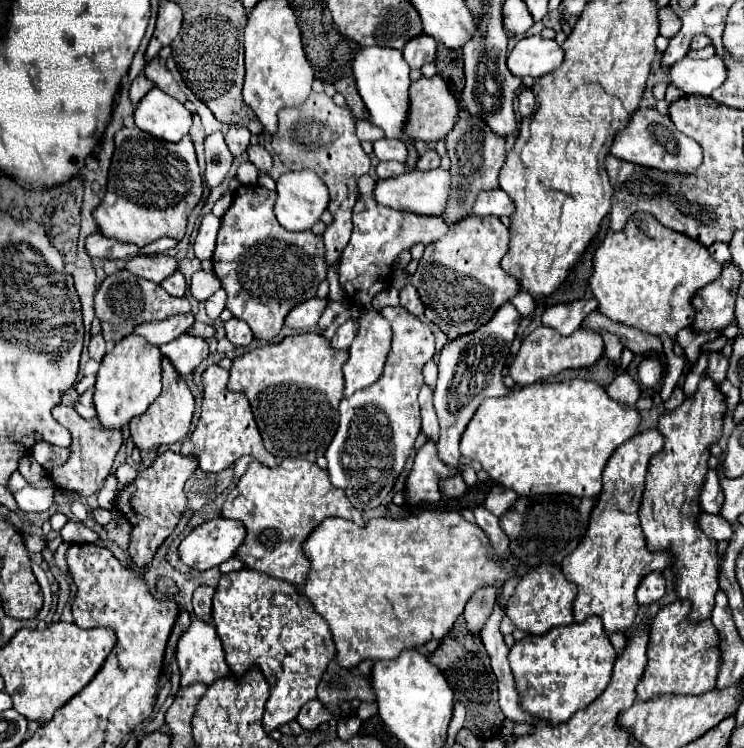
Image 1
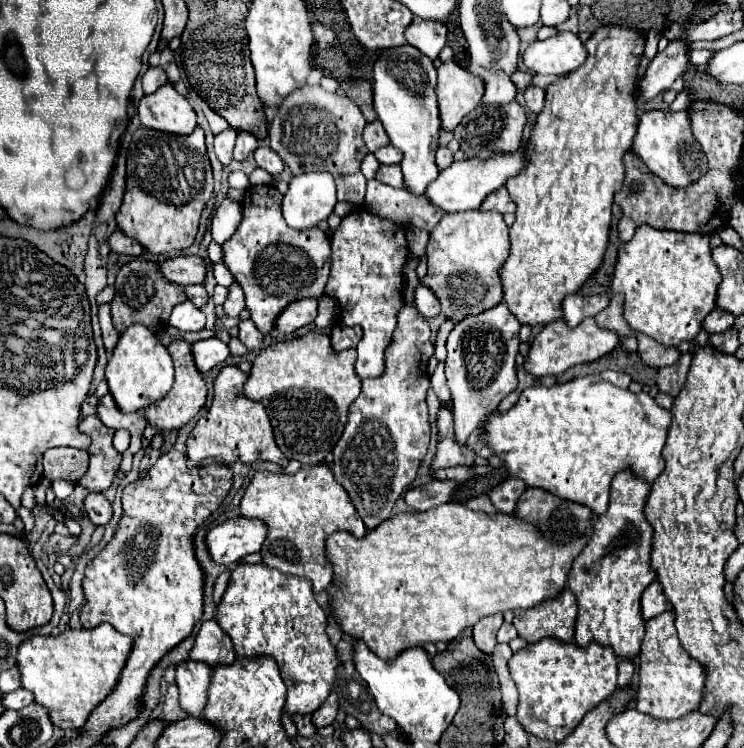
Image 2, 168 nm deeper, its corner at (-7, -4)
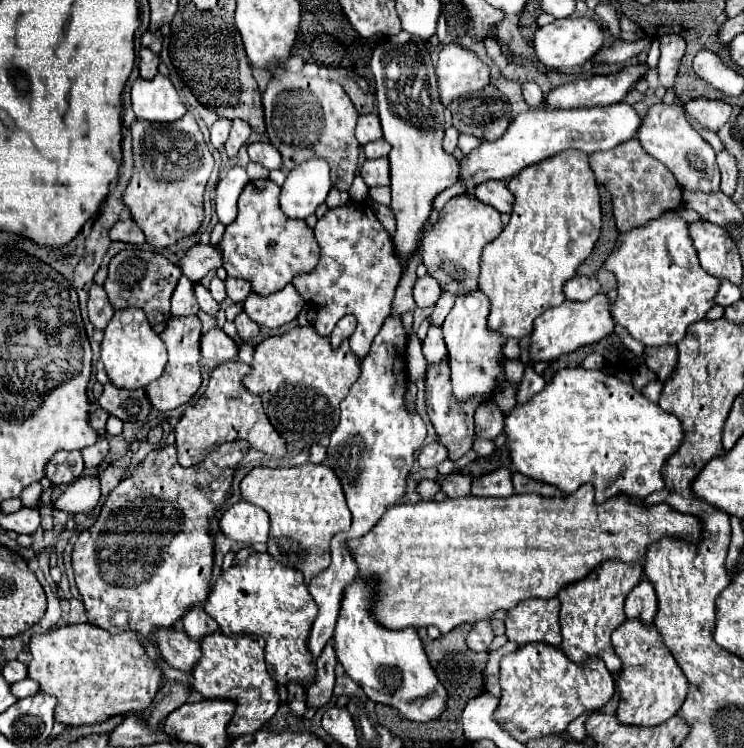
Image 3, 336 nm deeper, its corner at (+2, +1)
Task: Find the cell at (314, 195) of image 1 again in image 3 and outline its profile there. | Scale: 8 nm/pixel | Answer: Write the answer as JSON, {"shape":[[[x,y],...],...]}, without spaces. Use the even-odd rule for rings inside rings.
{"shape":[[[309,159],[293,169],[281,187],[281,209],[291,219],[305,219],[325,201],[331,189],[325,159]]]}

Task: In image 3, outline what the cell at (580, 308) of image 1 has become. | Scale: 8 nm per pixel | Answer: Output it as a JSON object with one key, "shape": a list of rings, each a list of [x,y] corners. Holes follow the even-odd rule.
{"shape":[[[575,275],[565,283],[565,297],[569,301],[585,301],[591,299],[593,295],[599,293],[599,281],[595,277],[585,277],[585,275]]]}

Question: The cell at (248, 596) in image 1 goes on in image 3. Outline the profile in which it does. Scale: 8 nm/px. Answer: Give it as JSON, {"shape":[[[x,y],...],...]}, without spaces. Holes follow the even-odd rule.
{"shape":[[[245,547],[237,551],[233,565],[217,577],[203,609],[219,623],[225,635],[249,633],[263,637],[267,643],[265,661],[268,672],[277,677],[275,681],[279,684],[294,682],[307,688],[313,683],[315,667],[307,649],[307,637],[317,615],[317,605],[307,591],[301,571],[281,567],[271,555]]]}

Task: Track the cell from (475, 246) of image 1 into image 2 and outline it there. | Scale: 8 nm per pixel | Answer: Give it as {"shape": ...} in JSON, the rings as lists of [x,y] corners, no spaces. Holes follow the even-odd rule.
{"shape":[[[480,210],[446,214],[430,232],[428,274],[422,278],[422,284],[438,296],[440,314],[458,324],[470,310],[490,310],[502,302],[500,268],[508,256],[510,238],[502,214]]]}

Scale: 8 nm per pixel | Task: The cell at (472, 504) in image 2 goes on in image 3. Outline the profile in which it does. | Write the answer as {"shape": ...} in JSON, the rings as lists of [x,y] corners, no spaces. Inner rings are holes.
{"shape":[[[449,473],[449,475],[437,475],[437,483],[447,497],[467,497],[471,491],[471,477],[465,473]]]}

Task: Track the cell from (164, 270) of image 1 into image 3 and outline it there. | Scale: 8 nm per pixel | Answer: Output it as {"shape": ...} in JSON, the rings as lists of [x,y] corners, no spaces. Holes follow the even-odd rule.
{"shape":[[[199,243],[187,251],[187,255],[181,259],[181,269],[191,281],[201,281],[211,269],[219,269],[223,265],[221,249],[211,243]]]}

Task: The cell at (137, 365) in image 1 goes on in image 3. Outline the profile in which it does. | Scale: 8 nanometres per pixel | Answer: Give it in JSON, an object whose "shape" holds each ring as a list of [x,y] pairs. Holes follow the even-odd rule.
{"shape":[[[127,307],[115,311],[103,333],[105,337],[101,341],[101,361],[113,385],[121,389],[139,389],[147,387],[163,373],[167,363],[165,343],[153,331],[149,321],[145,319],[145,313],[139,307]]]}

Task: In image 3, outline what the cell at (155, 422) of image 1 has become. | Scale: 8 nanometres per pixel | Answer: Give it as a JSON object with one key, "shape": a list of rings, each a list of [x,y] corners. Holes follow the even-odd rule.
{"shape":[[[171,317],[167,321],[165,331],[161,333],[161,339],[167,345],[169,351],[169,361],[167,367],[163,371],[163,375],[159,379],[155,379],[153,383],[149,383],[145,387],[147,397],[151,401],[151,405],[159,411],[171,411],[175,407],[181,407],[183,403],[189,403],[189,399],[197,393],[199,385],[201,385],[201,371],[199,371],[199,361],[201,361],[201,321],[199,317]]]}

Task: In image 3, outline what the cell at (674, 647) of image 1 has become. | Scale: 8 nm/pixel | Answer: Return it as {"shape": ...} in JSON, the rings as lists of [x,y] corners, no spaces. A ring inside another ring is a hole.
{"shape":[[[637,619],[625,621],[613,631],[611,643],[617,657],[623,661],[623,667],[617,675],[617,719],[625,725],[637,727],[653,727],[671,719],[687,697],[687,677],[673,659],[671,651],[663,645],[657,627],[645,625]]]}

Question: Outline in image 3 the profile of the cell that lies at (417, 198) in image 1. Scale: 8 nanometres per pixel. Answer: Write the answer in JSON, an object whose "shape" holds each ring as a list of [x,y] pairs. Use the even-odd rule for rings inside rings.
{"shape":[[[625,101],[605,107],[591,109],[529,109],[511,121],[505,135],[497,141],[485,141],[479,149],[465,155],[461,163],[461,177],[467,181],[467,187],[475,187],[487,179],[507,179],[517,175],[521,169],[539,163],[547,157],[553,157],[567,149],[577,149],[583,153],[613,149],[623,141],[629,141],[637,135],[641,127],[641,115],[637,109]]]}

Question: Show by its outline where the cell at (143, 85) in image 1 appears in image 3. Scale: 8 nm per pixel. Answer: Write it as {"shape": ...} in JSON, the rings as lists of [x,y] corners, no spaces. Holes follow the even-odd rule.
{"shape":[[[145,47],[139,51],[141,61],[139,61],[139,69],[141,69],[141,77],[143,79],[153,79],[157,75],[157,65],[159,65],[159,55],[155,55],[153,51],[147,51]]]}

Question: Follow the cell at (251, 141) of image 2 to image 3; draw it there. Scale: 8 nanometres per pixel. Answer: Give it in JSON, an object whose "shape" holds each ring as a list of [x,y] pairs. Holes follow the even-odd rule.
{"shape":[[[240,119],[232,121],[229,139],[227,139],[227,143],[225,143],[227,155],[229,155],[229,157],[235,157],[237,151],[239,151],[239,147],[249,139],[249,135],[251,135],[249,123],[245,123],[245,121]]]}

